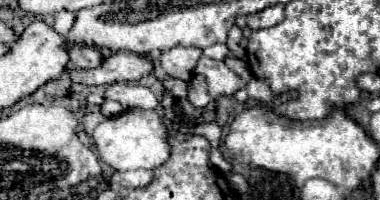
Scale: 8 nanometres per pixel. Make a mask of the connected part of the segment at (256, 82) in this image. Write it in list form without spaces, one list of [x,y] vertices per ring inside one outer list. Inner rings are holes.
[[[252,79],[252,81],[248,83],[248,93],[250,93],[252,99],[260,99],[260,101],[264,101],[264,103],[268,103],[268,101],[272,99],[270,87],[268,87],[264,81],[260,81],[260,79]]]

